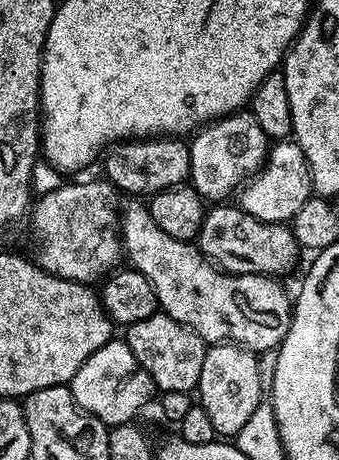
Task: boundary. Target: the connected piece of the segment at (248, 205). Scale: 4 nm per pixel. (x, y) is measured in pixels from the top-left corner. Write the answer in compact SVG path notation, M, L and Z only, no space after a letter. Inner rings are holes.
M279 141L268 150L262 169L243 184L237 203L245 213L266 223L287 223L312 195L311 170L307 168L305 153L294 141Z

